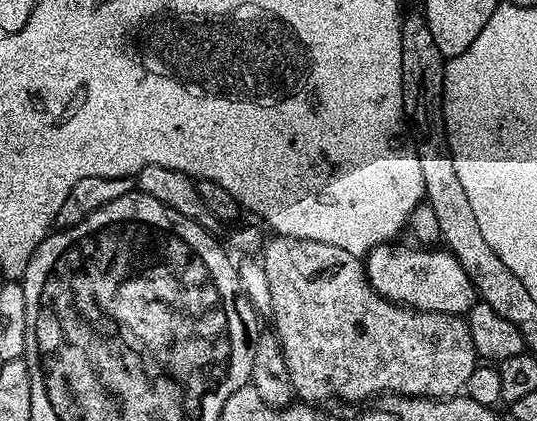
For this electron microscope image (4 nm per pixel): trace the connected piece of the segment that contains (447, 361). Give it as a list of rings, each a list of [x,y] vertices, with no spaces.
[[[274,235],[271,238],[271,241],[266,245],[266,250],[260,254],[262,266],[268,275],[270,294],[272,295],[269,316],[274,317],[272,329],[278,338],[279,344],[282,345],[282,354],[286,360],[290,377],[289,384],[297,396],[298,393],[302,396],[299,398],[303,402],[319,403],[318,401],[324,400],[329,395],[330,389],[336,396],[343,397],[346,401],[362,401],[365,397],[373,399],[388,393],[400,393],[404,397],[453,397],[465,390],[466,384],[469,383],[469,377],[476,368],[476,354],[469,324],[461,316],[452,313],[423,313],[392,302],[386,297],[381,297],[370,285],[370,278],[366,275],[363,262],[358,259],[351,259],[347,254],[343,253],[340,247],[332,247],[319,241],[305,241],[299,237]]]

